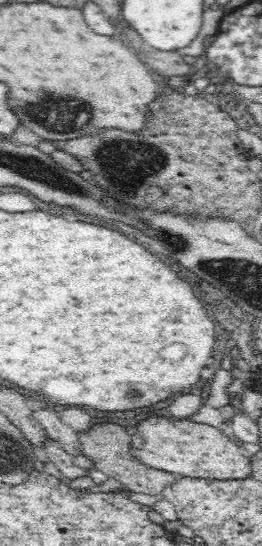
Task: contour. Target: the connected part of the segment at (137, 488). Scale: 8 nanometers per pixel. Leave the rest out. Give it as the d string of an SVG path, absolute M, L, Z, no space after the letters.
M97 424L90 429L87 428L85 432L79 433L79 440L81 441L79 453L87 456L94 463L95 469L106 473L108 478L113 477L113 480L117 480L120 486L127 488L129 492L146 493L157 499L161 495L160 490L179 478L175 473L153 469L133 456L131 432L123 432L123 428L115 424L111 424L111 428L107 428L107 424Z

